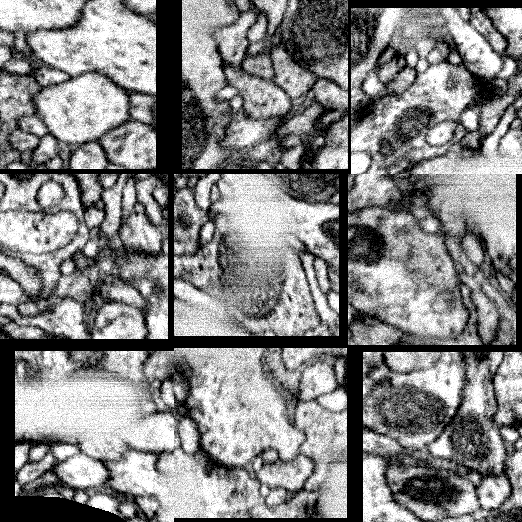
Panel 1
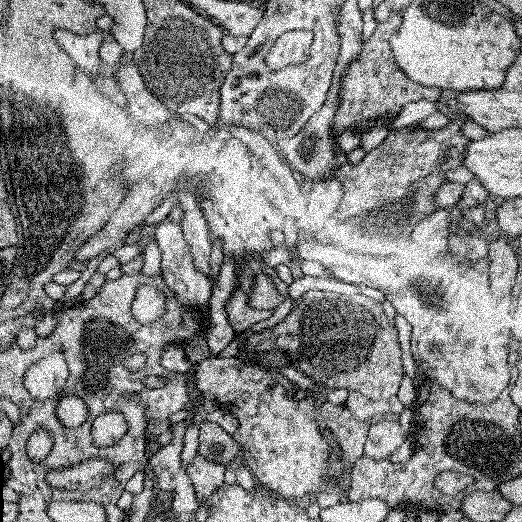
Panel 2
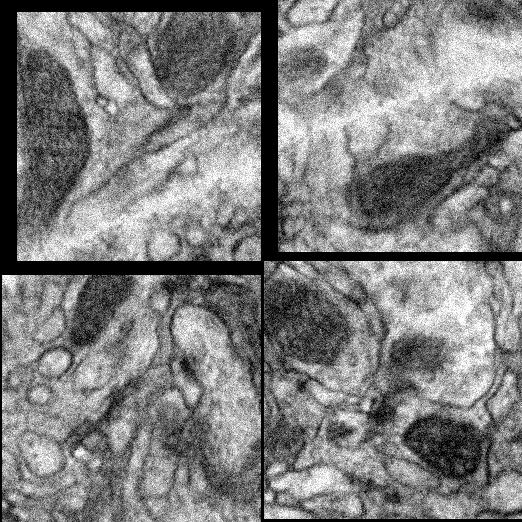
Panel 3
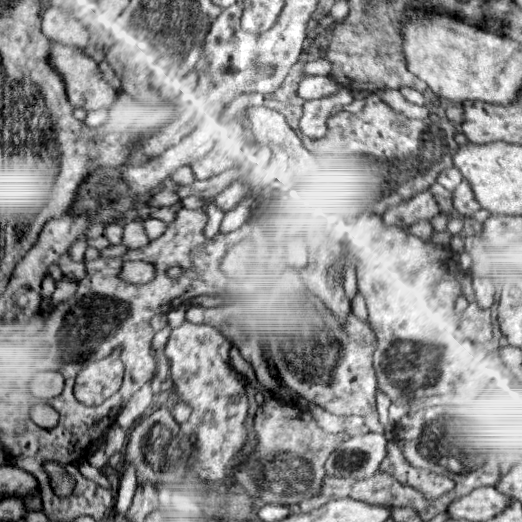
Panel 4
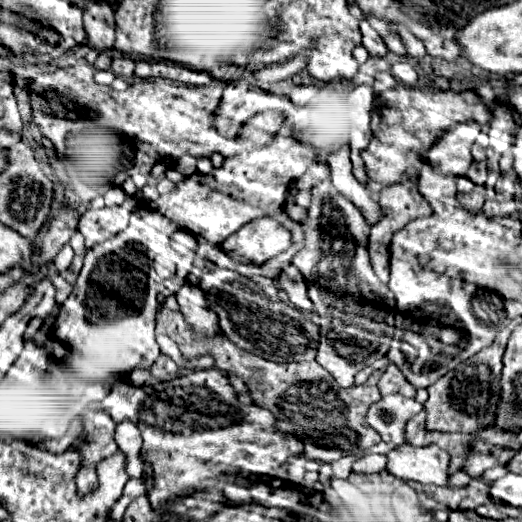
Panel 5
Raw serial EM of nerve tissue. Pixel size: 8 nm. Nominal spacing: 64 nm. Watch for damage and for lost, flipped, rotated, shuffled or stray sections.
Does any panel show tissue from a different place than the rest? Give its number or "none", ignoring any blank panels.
none

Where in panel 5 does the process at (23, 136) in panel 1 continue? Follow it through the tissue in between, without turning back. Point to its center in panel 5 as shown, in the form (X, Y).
(477, 174)

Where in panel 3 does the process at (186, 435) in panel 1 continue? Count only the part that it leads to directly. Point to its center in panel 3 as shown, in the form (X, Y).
(199, 482)

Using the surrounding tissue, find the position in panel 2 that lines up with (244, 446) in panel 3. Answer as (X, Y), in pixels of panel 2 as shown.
(290, 460)

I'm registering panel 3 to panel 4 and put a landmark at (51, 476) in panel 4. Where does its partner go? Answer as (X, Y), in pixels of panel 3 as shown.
(35, 456)

